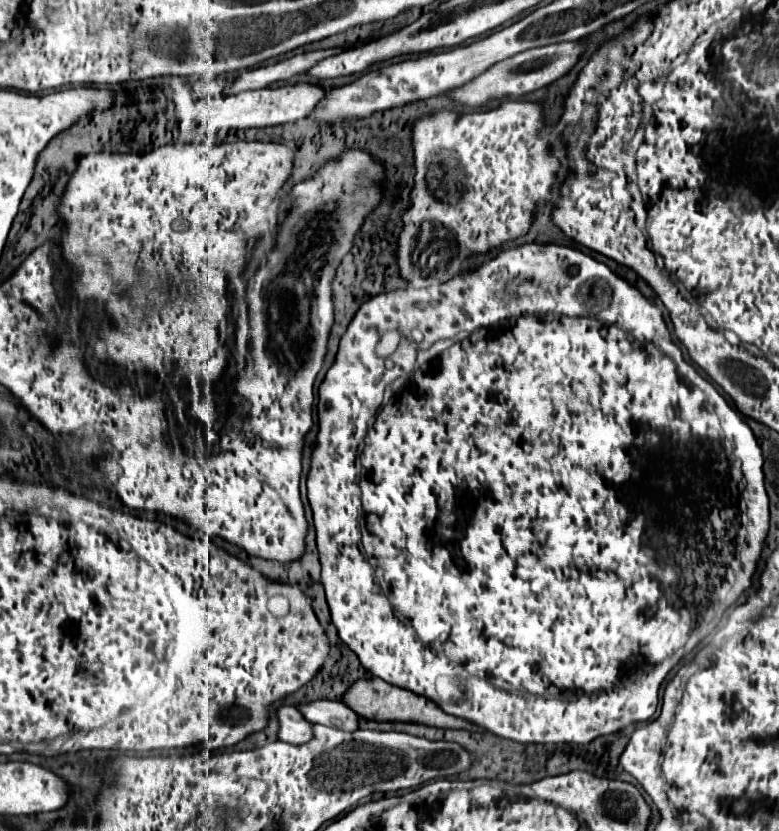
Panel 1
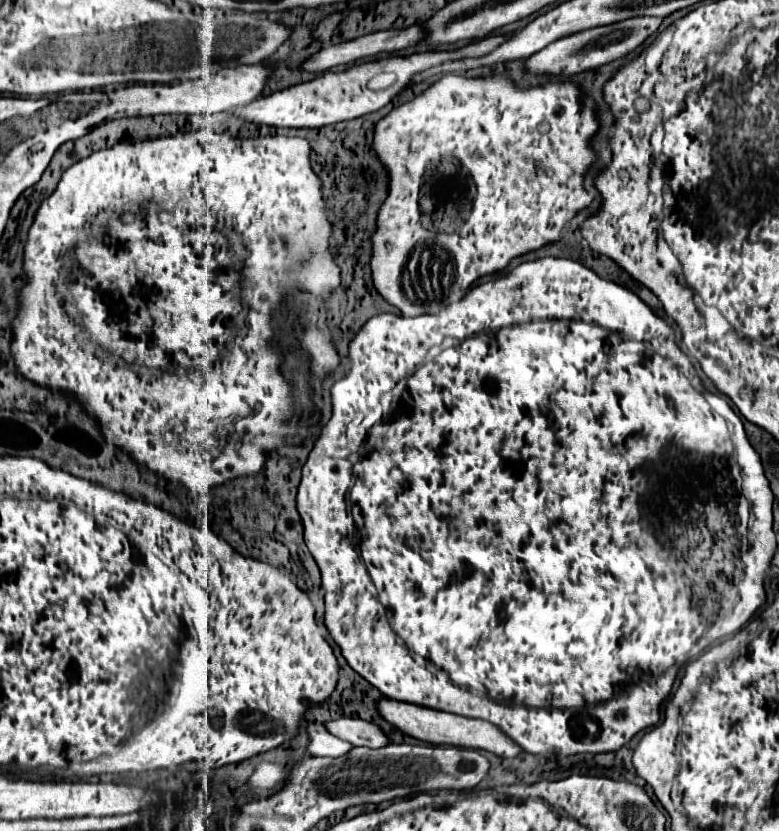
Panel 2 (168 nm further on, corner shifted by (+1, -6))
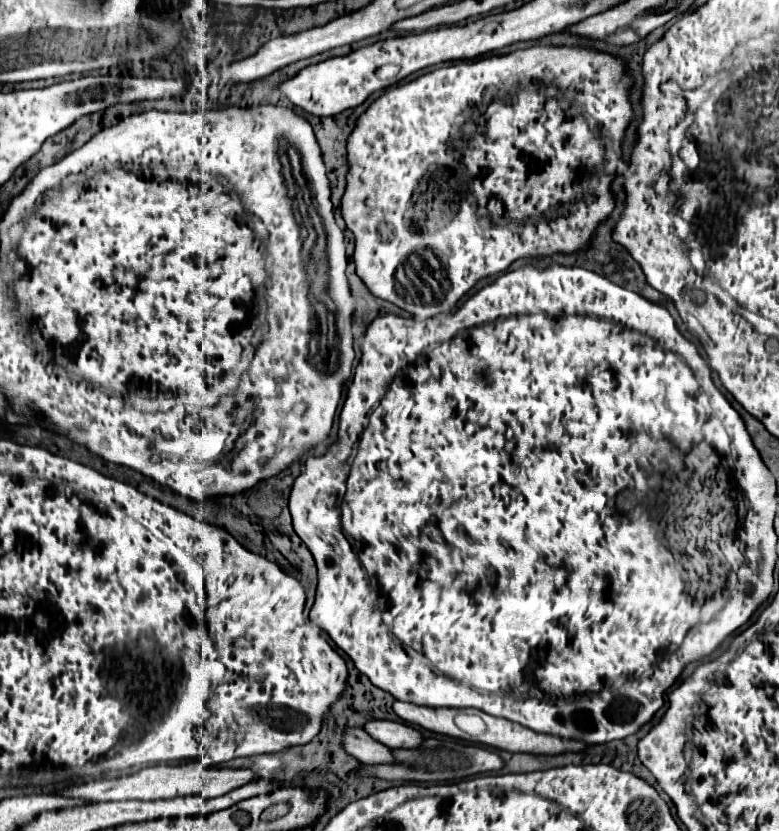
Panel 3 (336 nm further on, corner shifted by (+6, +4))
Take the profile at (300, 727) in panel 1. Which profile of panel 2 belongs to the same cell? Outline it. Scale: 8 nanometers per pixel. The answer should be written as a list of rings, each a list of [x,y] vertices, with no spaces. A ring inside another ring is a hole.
[[[310,724],[308,726],[310,732],[310,744],[308,750],[312,756],[328,756],[328,758],[338,758],[338,756],[346,756],[346,752],[350,752],[350,748],[354,748],[352,744],[348,744],[346,740],[330,734],[326,730],[324,724]]]

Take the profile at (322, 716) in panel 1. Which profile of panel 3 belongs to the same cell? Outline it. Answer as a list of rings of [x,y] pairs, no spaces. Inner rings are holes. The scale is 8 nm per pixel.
[[[369,720],[363,724],[363,730],[377,742],[385,744],[387,748],[417,746],[417,742],[421,742],[423,738],[415,728],[401,722],[389,722],[389,720]]]

